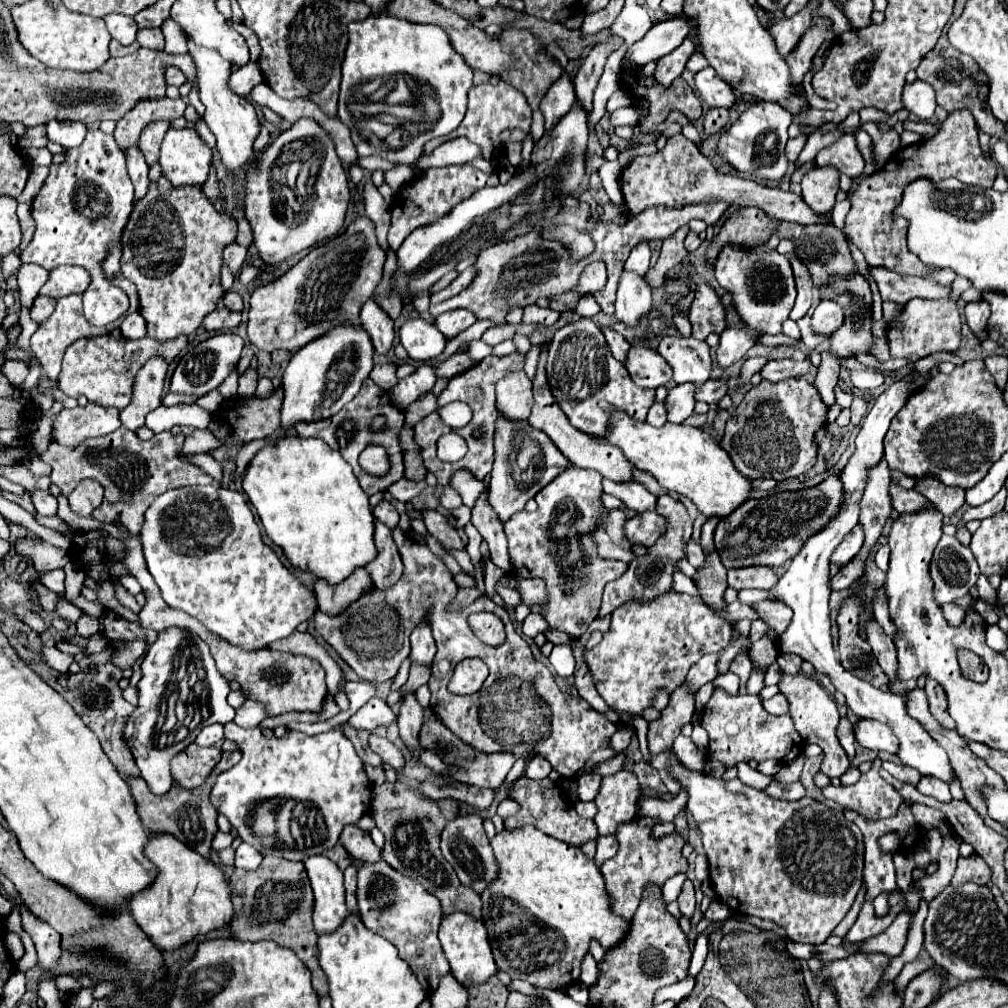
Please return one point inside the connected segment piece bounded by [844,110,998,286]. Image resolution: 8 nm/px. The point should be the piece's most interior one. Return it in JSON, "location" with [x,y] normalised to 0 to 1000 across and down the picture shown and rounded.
{"location":[946,151]}

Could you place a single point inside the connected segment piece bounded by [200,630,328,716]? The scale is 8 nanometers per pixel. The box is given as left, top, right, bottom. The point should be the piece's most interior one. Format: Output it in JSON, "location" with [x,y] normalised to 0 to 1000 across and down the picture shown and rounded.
{"location":[282,677]}

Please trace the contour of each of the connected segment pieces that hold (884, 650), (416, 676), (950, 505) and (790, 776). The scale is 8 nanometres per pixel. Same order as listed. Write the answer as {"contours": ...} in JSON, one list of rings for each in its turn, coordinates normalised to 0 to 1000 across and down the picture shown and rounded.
{"contours":[[[[863,613],[859,617],[859,631],[861,639],[865,641],[865,647],[875,661],[875,665],[881,669],[883,677],[889,673],[889,663],[891,663],[891,653],[889,653],[889,641],[885,633],[881,633],[875,625],[875,621],[869,617],[869,613]]],[[[413,661],[413,663],[409,663],[405,677],[399,681],[399,688],[405,687],[405,685],[417,683],[419,679],[425,677],[425,673],[427,673],[427,663],[425,661]]],[[[915,474],[907,484],[919,492],[937,512],[944,512],[956,500],[956,486],[937,482],[929,474]]],[[[794,750],[788,756],[776,760],[774,766],[770,768],[770,774],[776,774],[776,776],[788,776],[788,774],[792,774],[794,768],[796,768],[796,760],[798,760],[798,752]]]]}

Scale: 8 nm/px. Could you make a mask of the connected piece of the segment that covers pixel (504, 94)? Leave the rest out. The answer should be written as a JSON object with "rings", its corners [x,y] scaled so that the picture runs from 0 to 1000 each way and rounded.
{"rings":[[[494,81],[492,85],[488,83],[478,83],[478,85],[470,85],[464,93],[464,111],[462,111],[462,117],[458,119],[458,123],[446,131],[444,135],[438,135],[438,137],[429,137],[421,151],[429,151],[433,145],[437,145],[438,141],[444,141],[448,137],[456,137],[456,135],[462,135],[464,139],[474,143],[476,145],[476,155],[480,159],[484,159],[488,163],[488,169],[490,173],[494,173],[494,159],[498,155],[498,141],[496,141],[496,133],[498,129],[502,127],[518,127],[516,123],[522,123],[522,127],[526,127],[526,115],[528,115],[528,109],[526,105],[522,103],[522,97],[514,91],[514,89],[508,89],[506,83],[502,81]]]}

